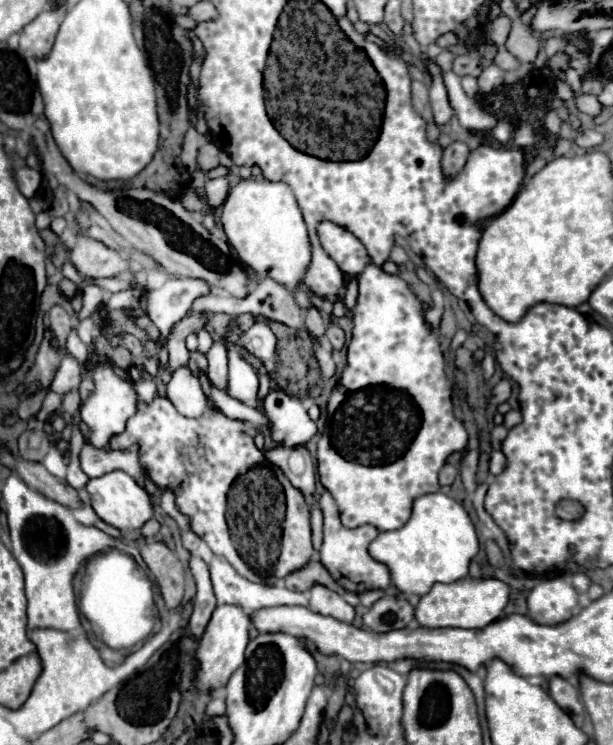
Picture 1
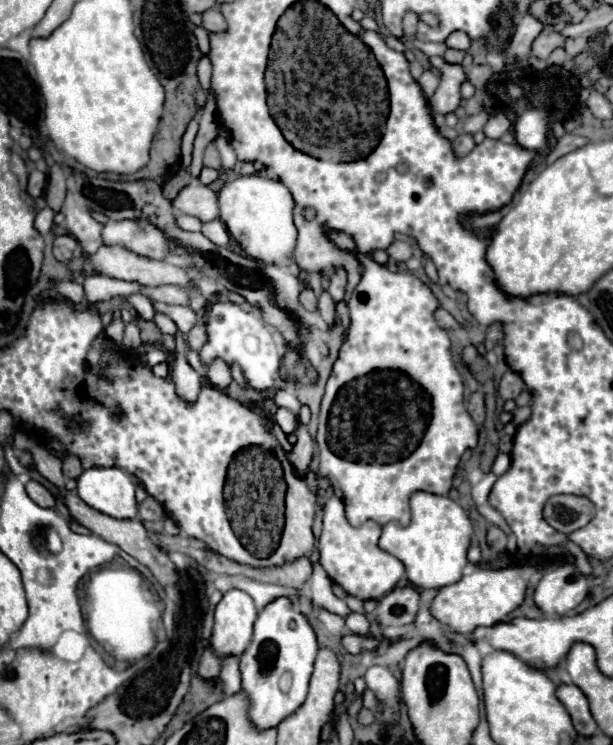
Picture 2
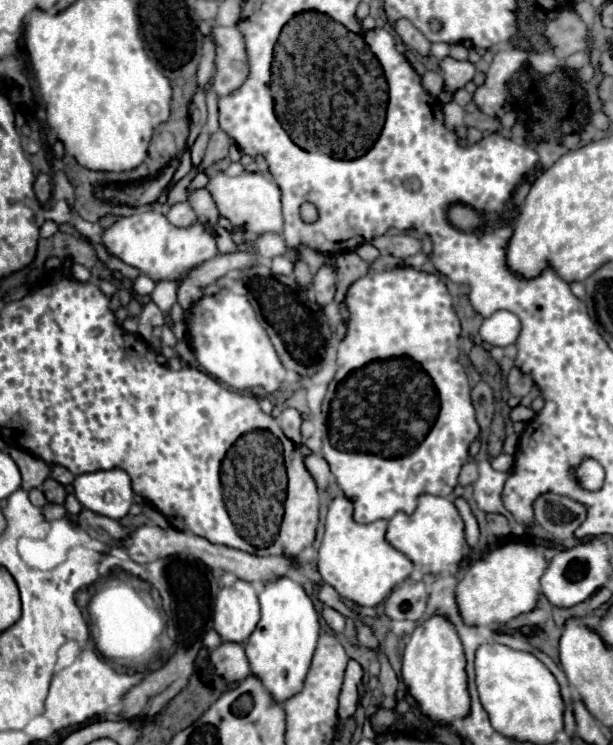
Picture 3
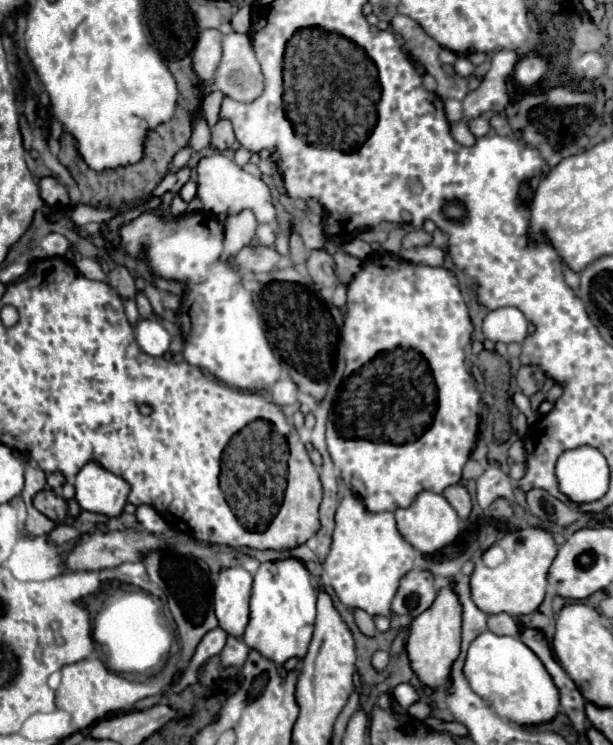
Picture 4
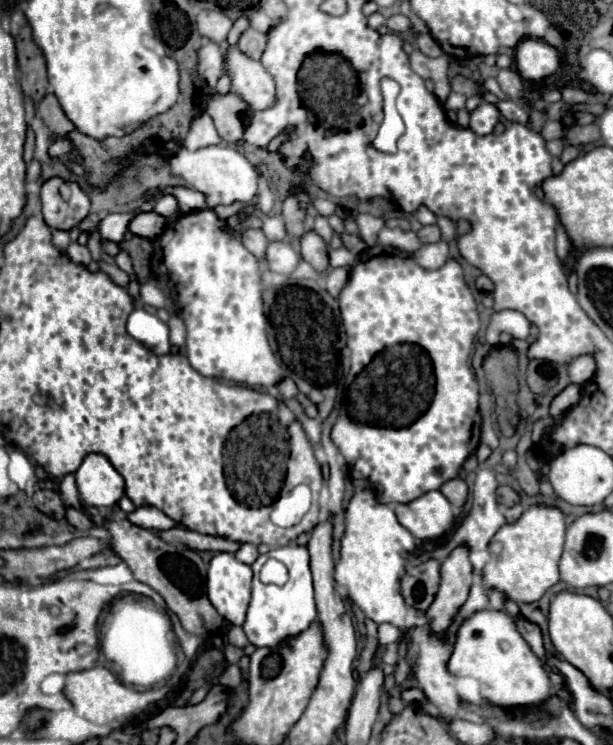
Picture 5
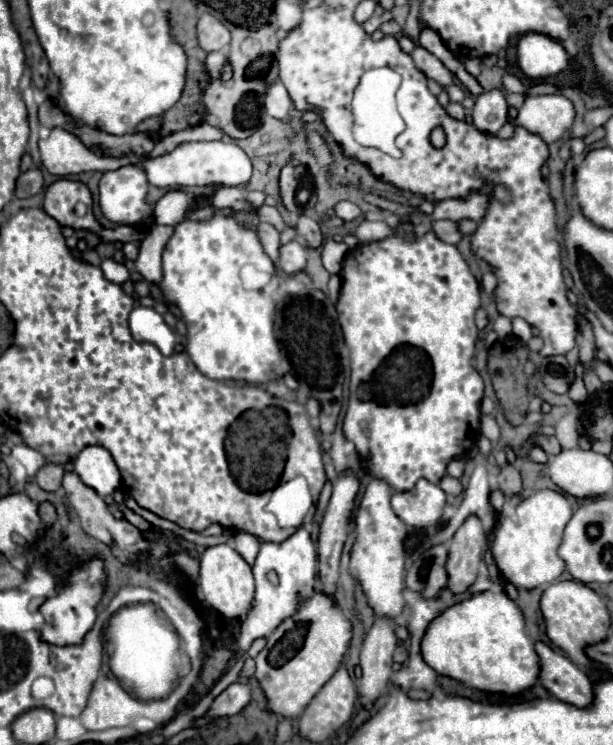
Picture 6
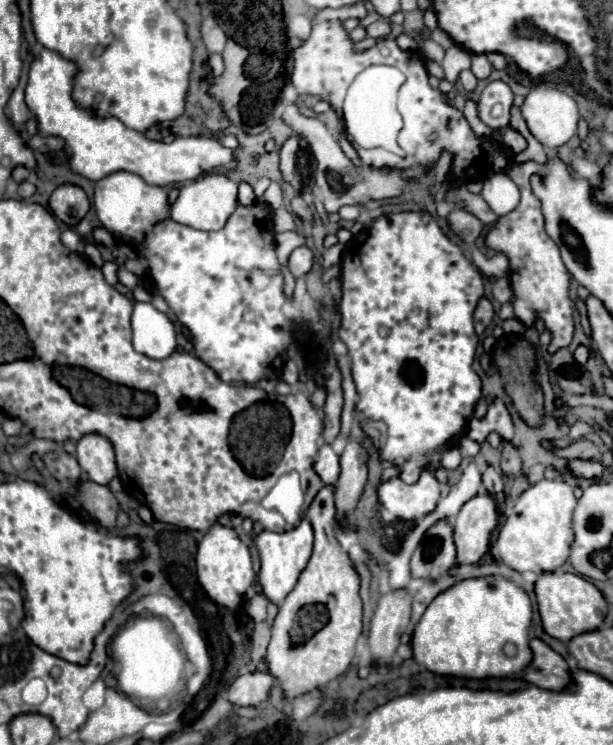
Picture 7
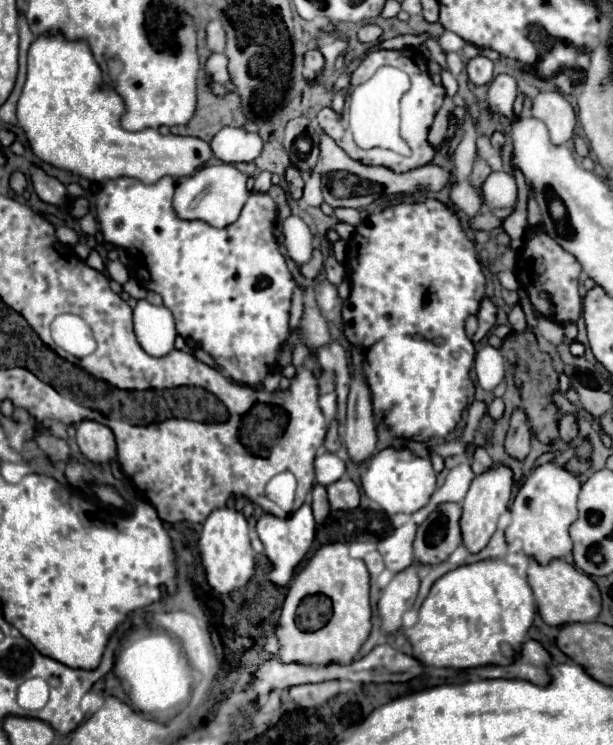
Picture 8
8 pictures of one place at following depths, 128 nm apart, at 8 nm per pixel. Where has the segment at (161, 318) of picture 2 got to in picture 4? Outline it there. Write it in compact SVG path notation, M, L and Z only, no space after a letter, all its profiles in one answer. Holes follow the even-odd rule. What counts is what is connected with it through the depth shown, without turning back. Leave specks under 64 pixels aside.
M136 292L136 304L138 304L138 312L142 318L154 318L152 306L150 306L148 298L144 296L144 292Z

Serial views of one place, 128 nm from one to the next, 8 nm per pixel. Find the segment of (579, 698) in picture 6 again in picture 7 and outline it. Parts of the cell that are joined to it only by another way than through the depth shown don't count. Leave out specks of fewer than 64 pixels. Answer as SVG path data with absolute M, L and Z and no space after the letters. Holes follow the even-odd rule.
M538 638L530 640L530 650L534 658L522 672L522 680L544 690L564 690L570 684L568 664L564 658Z

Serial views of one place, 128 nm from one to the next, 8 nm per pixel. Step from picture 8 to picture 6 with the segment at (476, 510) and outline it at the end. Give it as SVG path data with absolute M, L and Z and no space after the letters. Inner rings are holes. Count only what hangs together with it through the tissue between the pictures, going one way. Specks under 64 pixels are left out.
M468 516L466 522L456 530L448 546L448 588L454 594L464 592L478 574L482 560L482 548L486 544L486 528L478 516Z

